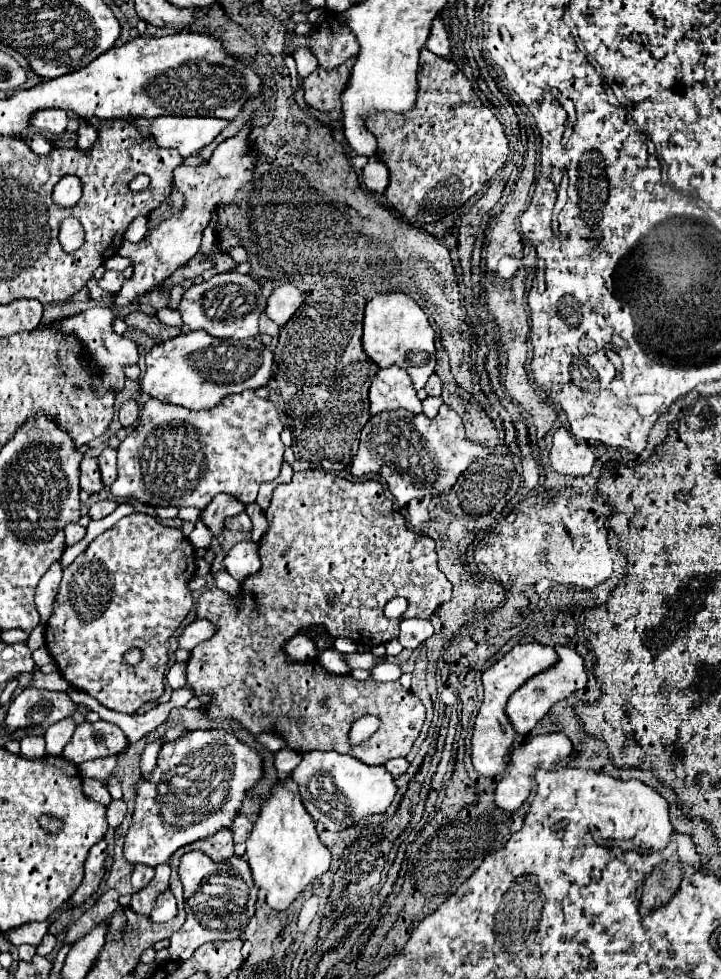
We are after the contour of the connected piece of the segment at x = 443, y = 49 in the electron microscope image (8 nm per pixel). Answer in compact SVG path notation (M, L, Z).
M434 19L432 23L432 33L430 33L430 39L426 43L426 47L440 55L440 57L448 57L450 55L450 41L448 41L448 33L444 29L444 23L440 19Z

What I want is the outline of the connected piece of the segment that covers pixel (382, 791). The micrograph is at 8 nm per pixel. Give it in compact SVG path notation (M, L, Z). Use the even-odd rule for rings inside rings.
M336 751L304 753L292 777L300 785L302 803L312 819L320 821L328 831L342 831L362 817L384 813L396 795L396 783L384 767L372 767Z

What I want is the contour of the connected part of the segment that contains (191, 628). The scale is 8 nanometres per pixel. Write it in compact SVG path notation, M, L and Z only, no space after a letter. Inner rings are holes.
M194 621L192 625L188 625L182 635L178 637L178 647L180 649L194 649L198 643L210 639L214 635L214 625L210 621Z

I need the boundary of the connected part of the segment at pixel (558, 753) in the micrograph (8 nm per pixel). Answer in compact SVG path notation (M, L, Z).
M548 733L548 735L534 735L530 737L526 743L522 743L520 747L516 747L510 755L510 767L504 773L504 779L498 783L496 791L494 791L494 803L500 809L506 811L516 811L528 797L528 793L532 791L532 779L534 779L534 769L544 767L550 769L554 763L566 759L572 753L572 743L564 733Z

